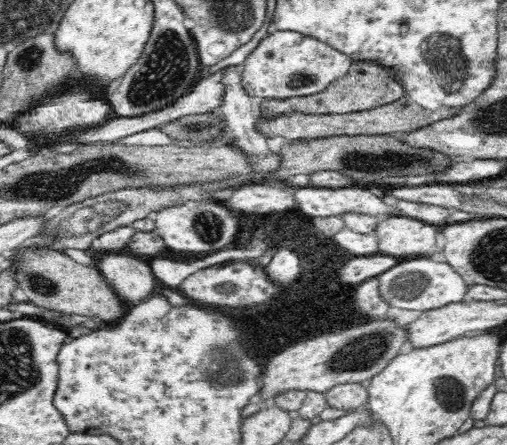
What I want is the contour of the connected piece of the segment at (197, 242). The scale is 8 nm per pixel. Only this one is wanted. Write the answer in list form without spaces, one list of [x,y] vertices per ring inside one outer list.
[[[216,200],[188,201],[172,205],[152,214],[155,221],[155,233],[163,239],[165,246],[177,252],[213,252],[231,244],[237,236],[237,219],[229,208]]]

